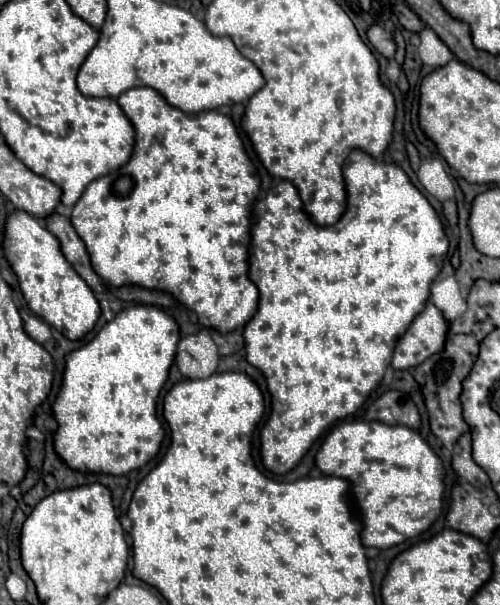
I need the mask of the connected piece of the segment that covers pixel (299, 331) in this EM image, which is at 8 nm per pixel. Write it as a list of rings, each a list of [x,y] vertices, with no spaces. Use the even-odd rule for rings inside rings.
[[[354,150],[346,164],[344,164],[344,180],[346,180],[346,190],[348,190],[348,208],[344,216],[334,224],[334,226],[316,226],[310,216],[306,216],[304,206],[300,202],[300,194],[296,186],[288,180],[282,180],[274,192],[268,192],[262,200],[254,204],[254,228],[252,228],[252,246],[250,246],[250,278],[260,290],[260,306],[256,316],[246,324],[244,328],[244,340],[246,340],[246,360],[260,368],[266,376],[268,390],[272,396],[271,415],[262,429],[262,462],[268,470],[274,474],[286,474],[290,472],[302,456],[308,452],[308,448],[318,440],[334,422],[354,414],[368,398],[368,394],[380,384],[386,368],[390,366],[392,352],[396,346],[396,340],[406,332],[408,324],[424,310],[428,296],[430,296],[430,286],[434,278],[438,276],[442,262],[448,254],[450,240],[444,232],[444,224],[436,210],[430,206],[426,196],[410,182],[406,172],[388,162],[376,162],[370,154],[364,150]]]

